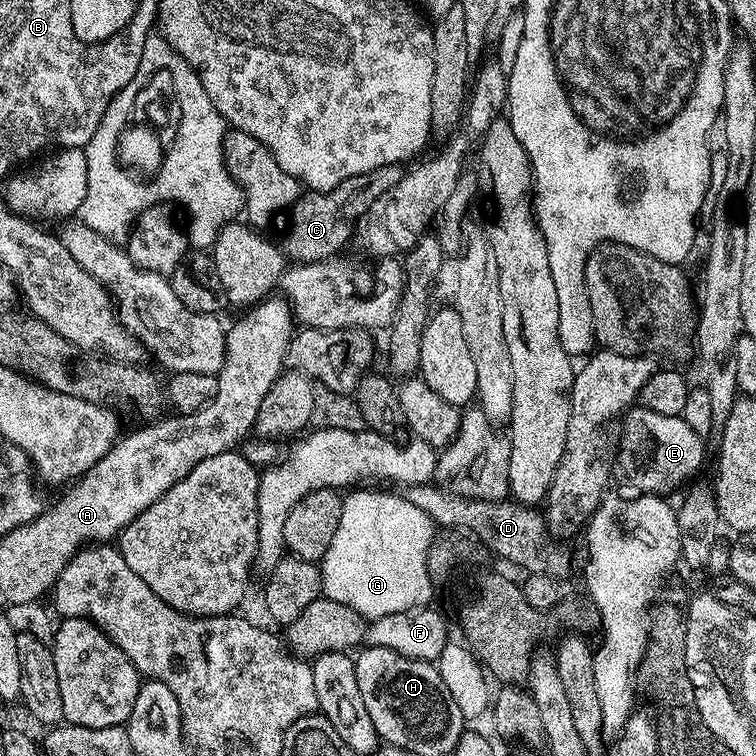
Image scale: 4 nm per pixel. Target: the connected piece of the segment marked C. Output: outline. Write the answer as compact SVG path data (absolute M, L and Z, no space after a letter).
M398 164L382 166L378 170L370 170L366 174L358 174L354 178L346 178L346 182L338 182L329 192L305 191L300 199L292 205L288 220L288 229L282 239L282 251L289 261L298 264L312 264L315 260L326 260L337 255L339 248L348 244L352 231L363 221L382 194L404 177L405 169Z

